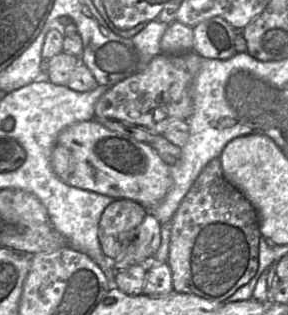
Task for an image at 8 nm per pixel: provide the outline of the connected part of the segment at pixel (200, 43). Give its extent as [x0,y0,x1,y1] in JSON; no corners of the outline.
[193,17,237,60]

